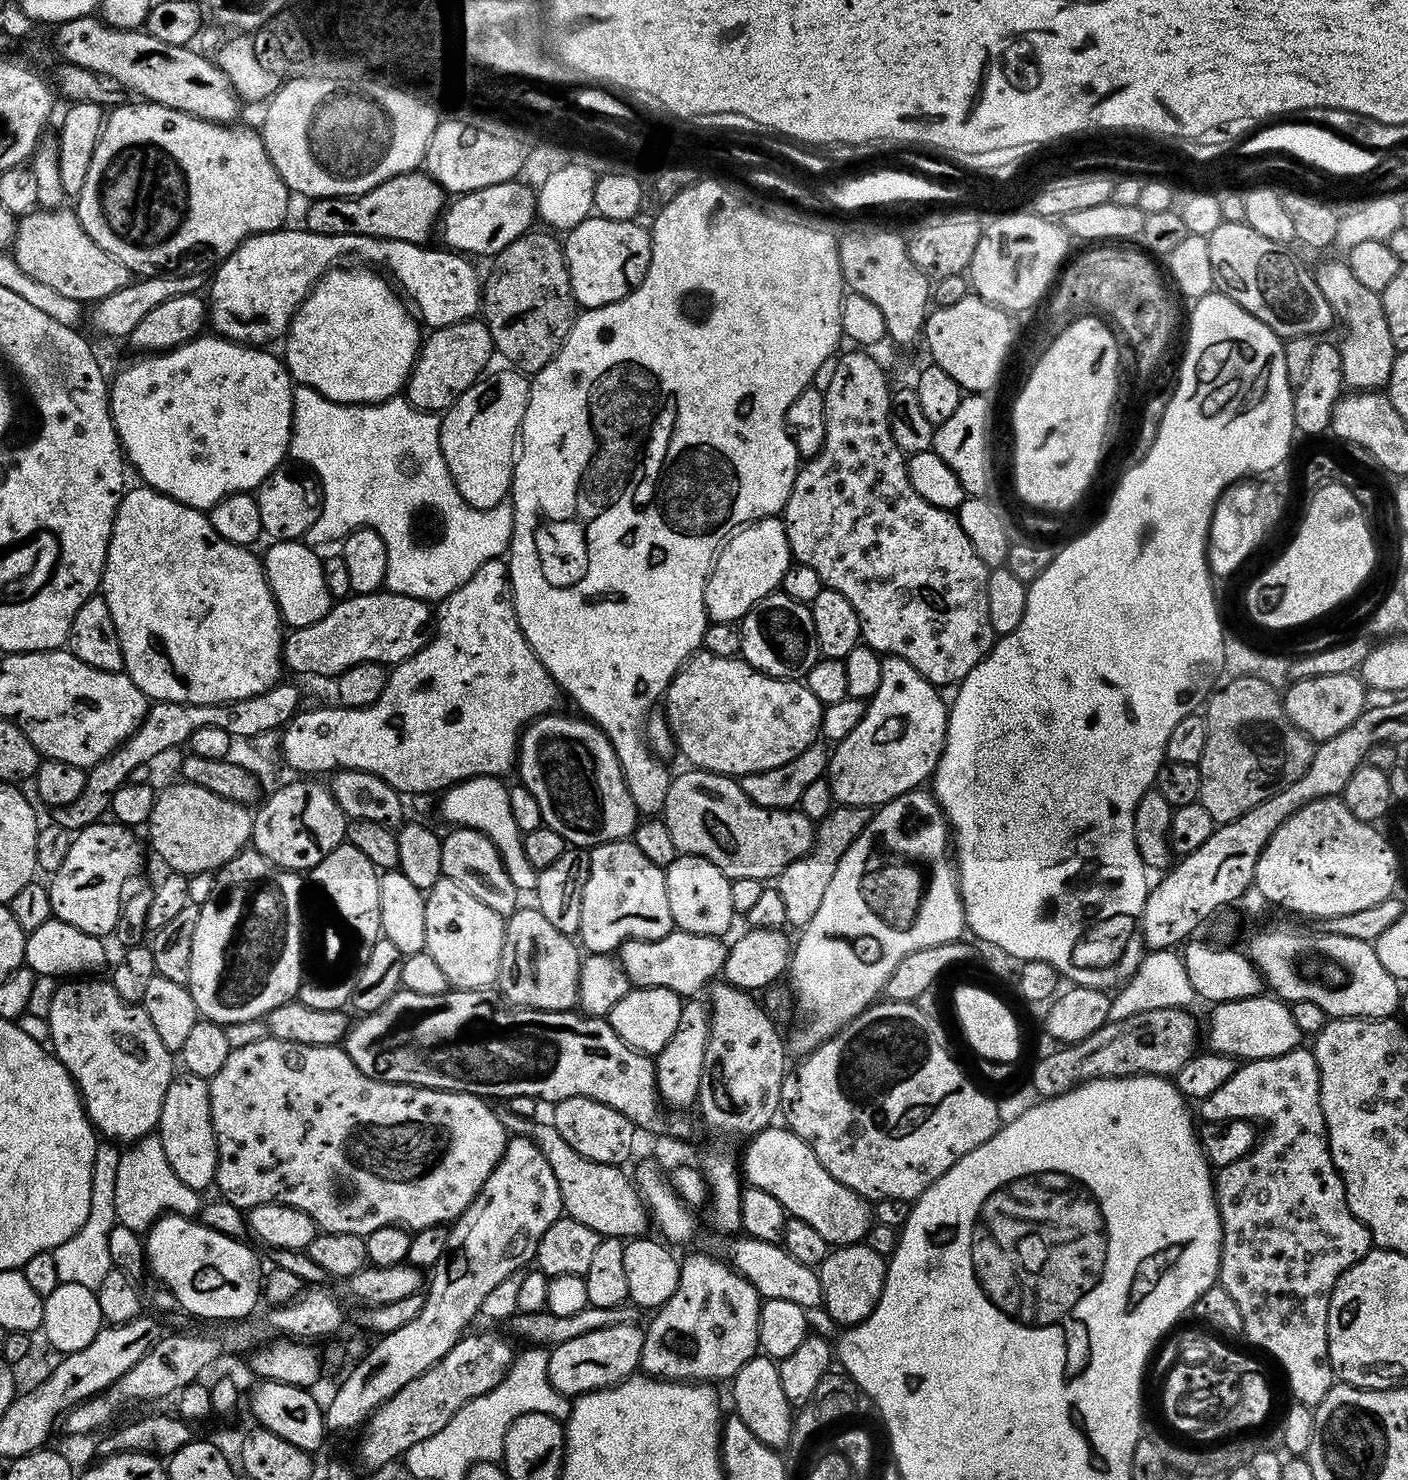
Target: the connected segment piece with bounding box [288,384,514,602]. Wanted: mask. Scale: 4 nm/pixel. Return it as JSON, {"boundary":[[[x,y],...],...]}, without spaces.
{"boundary":[[[296,384],[292,389],[292,437],[288,456],[301,460],[296,461],[301,465],[309,464],[304,466],[314,473],[322,493],[320,513],[314,526],[310,526],[307,543],[321,546],[327,540],[340,542],[356,528],[372,528],[386,542],[387,591],[429,602],[439,602],[458,590],[482,562],[501,559],[512,543],[514,526],[511,503],[475,508],[458,494],[458,486],[454,486],[442,454],[440,421],[437,413],[418,410],[406,398],[383,400],[381,404],[339,404],[305,384]]]}

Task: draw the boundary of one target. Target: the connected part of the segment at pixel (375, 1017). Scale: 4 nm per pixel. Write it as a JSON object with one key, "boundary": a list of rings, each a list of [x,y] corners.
{"boundary":[[[458,988],[442,994],[398,990],[381,1008],[359,1019],[345,1032],[342,1047],[354,1066],[375,1080],[440,1088],[443,1092],[469,1092],[481,1098],[526,1095],[555,1102],[571,1096],[589,1096],[618,1110],[635,1127],[683,1138],[692,1136],[692,1124],[684,1117],[687,1115],[676,1114],[673,1120],[667,1120],[660,1113],[655,1063],[645,1053],[635,1052],[622,1042],[599,1016],[585,1016],[576,1010],[543,1012],[517,1008],[501,999],[492,988]]]}

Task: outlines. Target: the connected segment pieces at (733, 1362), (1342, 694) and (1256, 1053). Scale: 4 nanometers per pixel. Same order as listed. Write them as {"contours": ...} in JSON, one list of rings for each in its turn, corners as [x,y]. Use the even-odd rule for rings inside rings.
{"contours":[[[[704,1252],[683,1257],[678,1290],[670,1294],[670,1298],[661,1308],[651,1313],[652,1321],[646,1324],[640,1368],[658,1380],[731,1381],[738,1374],[738,1370],[742,1370],[742,1366],[746,1366],[746,1362],[750,1362],[750,1358],[754,1358],[761,1351],[758,1338],[761,1303],[758,1290],[754,1290],[748,1279],[740,1275],[727,1259],[715,1260]]],[[[1350,672],[1315,676],[1309,680],[1292,680],[1289,685],[1288,693],[1285,691],[1282,696],[1286,714],[1292,725],[1299,732],[1305,732],[1314,742],[1342,734],[1342,730],[1346,730],[1354,718],[1361,716],[1366,707],[1366,685],[1359,675]]],[[[1261,994],[1245,1000],[1228,1000],[1215,1005],[1211,1011],[1208,1016],[1207,1047],[1213,1052],[1247,1062],[1274,1058],[1301,1047],[1302,1034],[1294,1022],[1291,1007],[1275,995]]]]}

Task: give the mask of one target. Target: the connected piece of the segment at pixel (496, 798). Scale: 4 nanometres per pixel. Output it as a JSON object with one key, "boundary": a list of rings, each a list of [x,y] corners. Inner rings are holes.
{"boundary":[[[476,776],[474,779],[466,779],[462,783],[454,784],[443,791],[438,802],[438,812],[450,822],[449,825],[476,829],[489,837],[494,842],[503,865],[506,866],[506,872],[517,890],[526,890],[532,894],[536,890],[538,870],[530,862],[530,858],[526,858],[523,833],[518,830],[514,814],[511,813],[509,787],[502,783],[504,782],[499,777]]]}

